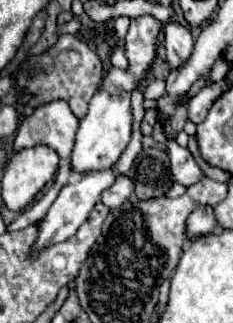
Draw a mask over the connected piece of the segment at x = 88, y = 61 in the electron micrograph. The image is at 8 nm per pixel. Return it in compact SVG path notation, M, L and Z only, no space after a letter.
M62 34L58 42L44 54L28 58L22 66L22 72L18 74L18 86L22 90L30 88L32 100L42 100L42 102L52 102L58 98L66 100L78 118L86 116L88 102L98 90L100 80L102 80L100 58L94 54L94 50L88 44L80 42L78 36L70 36L70 34Z

